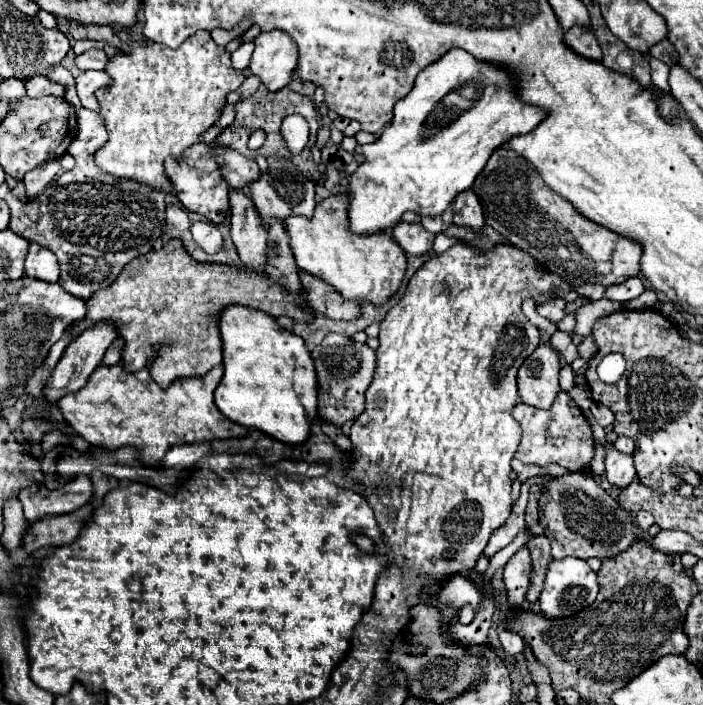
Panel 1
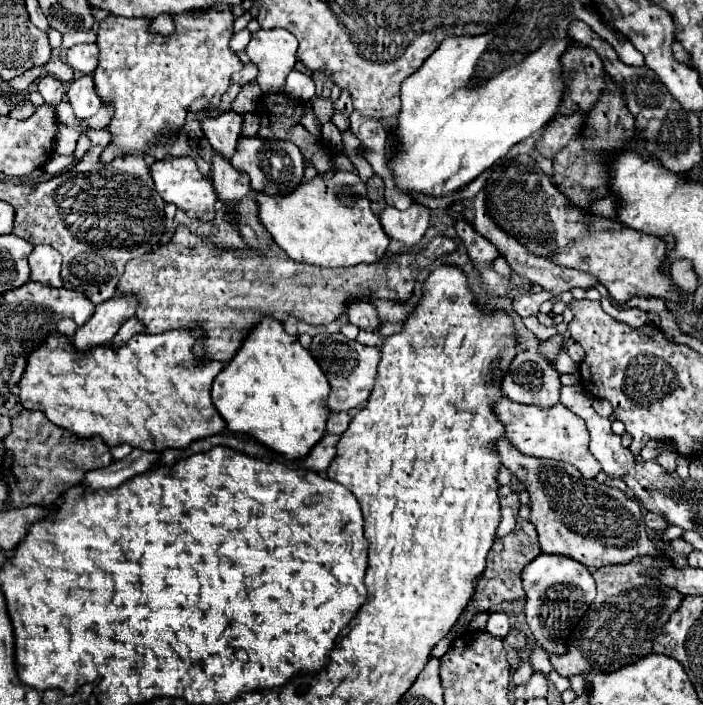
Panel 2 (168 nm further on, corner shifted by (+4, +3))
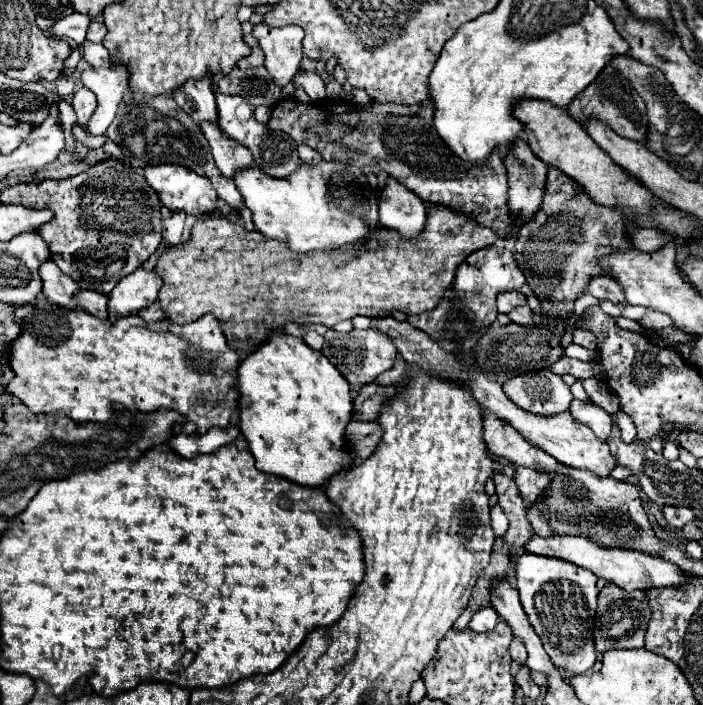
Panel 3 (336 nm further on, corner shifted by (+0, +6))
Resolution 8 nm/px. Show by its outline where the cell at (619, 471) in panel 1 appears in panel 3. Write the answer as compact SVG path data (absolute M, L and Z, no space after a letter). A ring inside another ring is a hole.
M574 398L570 402L570 412L578 422L590 426L592 432L596 434L596 438L600 438L602 442L606 442L610 438L610 434L612 434L612 416L604 408L596 406L590 400Z

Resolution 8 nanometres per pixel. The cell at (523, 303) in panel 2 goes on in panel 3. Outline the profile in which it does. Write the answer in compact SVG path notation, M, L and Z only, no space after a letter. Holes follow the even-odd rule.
M516 290L504 292L504 294L500 294L500 298L498 298L498 312L508 314L508 312L514 310L516 306L526 306L526 304L528 304L528 300L526 300L526 296L524 296L522 292L516 292Z

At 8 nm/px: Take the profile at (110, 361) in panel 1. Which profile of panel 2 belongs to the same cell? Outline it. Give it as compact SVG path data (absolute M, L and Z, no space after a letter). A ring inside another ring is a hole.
M132 317L132 319L128 319L128 321L120 327L120 331L116 333L114 341L116 341L116 343L124 343L126 339L134 337L134 335L136 335L136 333L140 333L140 331L144 331L144 325L142 325L136 317Z

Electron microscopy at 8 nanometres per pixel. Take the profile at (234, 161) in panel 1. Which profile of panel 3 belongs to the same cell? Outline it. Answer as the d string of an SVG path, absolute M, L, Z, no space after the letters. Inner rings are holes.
M208 78L196 80L196 82L186 82L176 94L174 94L176 104L180 104L182 110L186 110L194 122L218 122L218 108L216 108L216 98L214 90L210 86Z

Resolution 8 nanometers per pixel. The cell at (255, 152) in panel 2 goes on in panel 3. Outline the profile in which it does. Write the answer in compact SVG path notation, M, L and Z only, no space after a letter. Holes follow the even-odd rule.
M216 92L216 102L218 102L218 110L220 110L220 130L224 130L224 136L244 144L252 156L254 156L254 164L260 166L268 176L274 178L286 178L290 176L294 170L300 168L300 158L298 158L298 144L296 140L292 140L288 134L284 132L276 132L270 130L266 124L260 124L254 120L254 106L250 106L248 102L244 102L244 98L236 98L236 96L224 96L220 92Z

